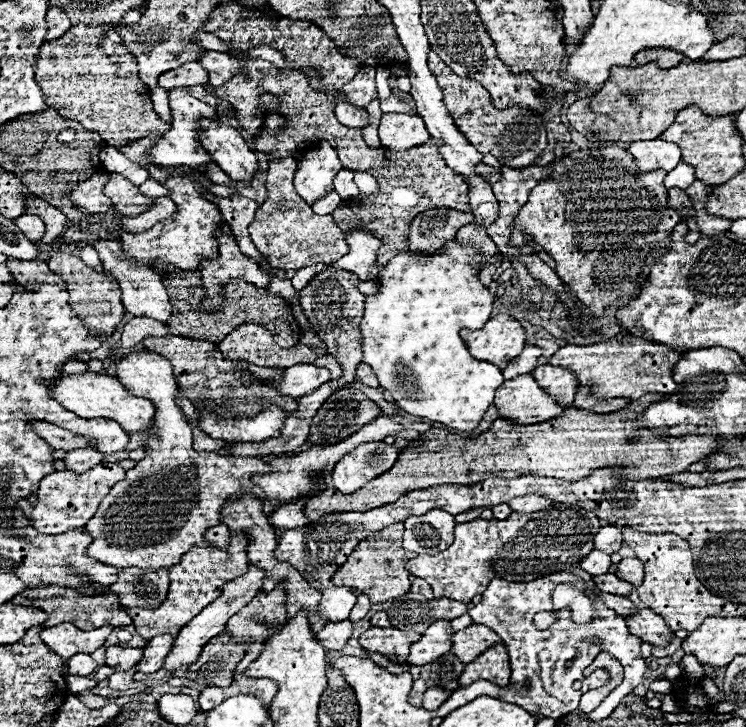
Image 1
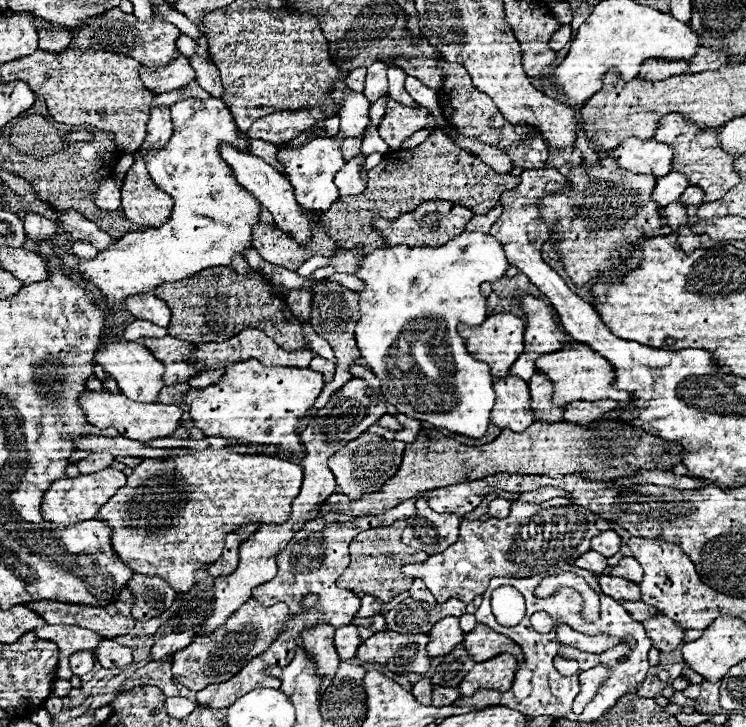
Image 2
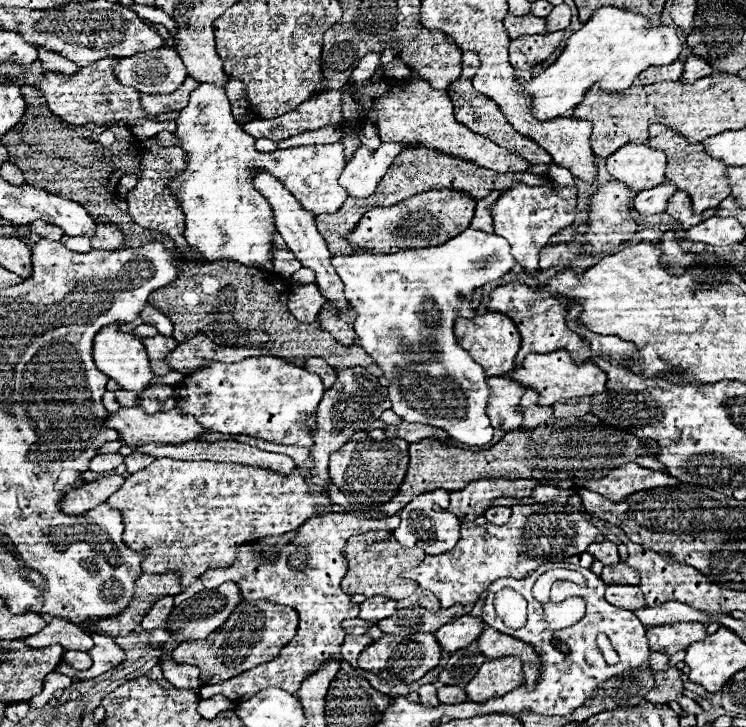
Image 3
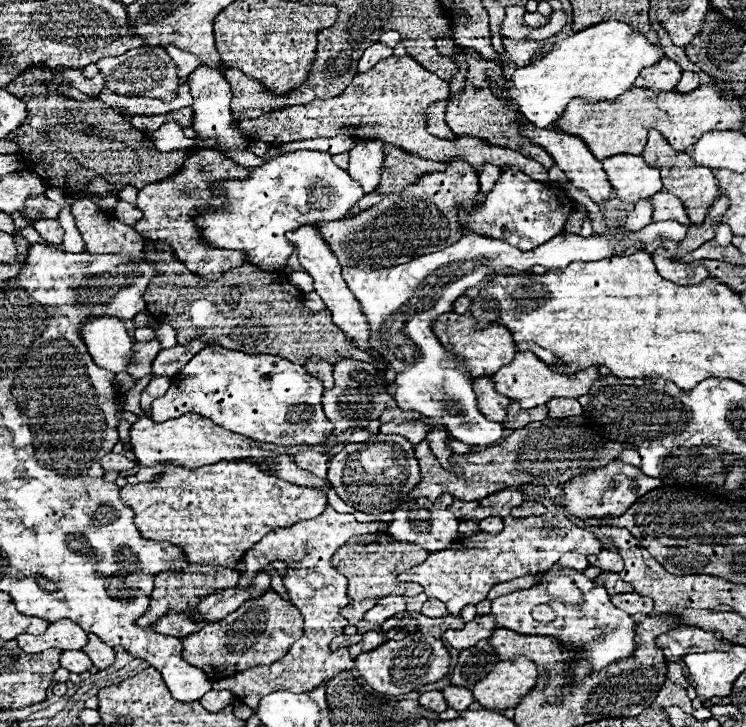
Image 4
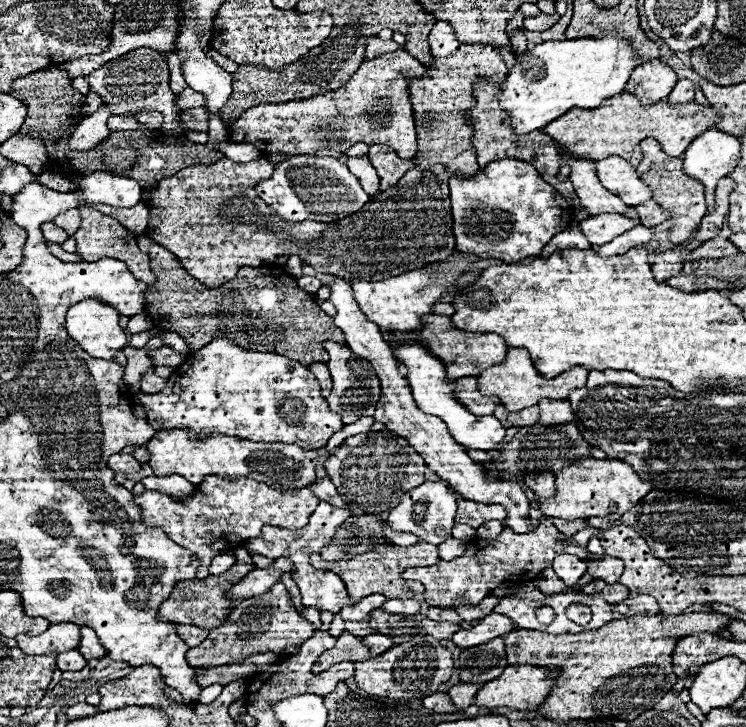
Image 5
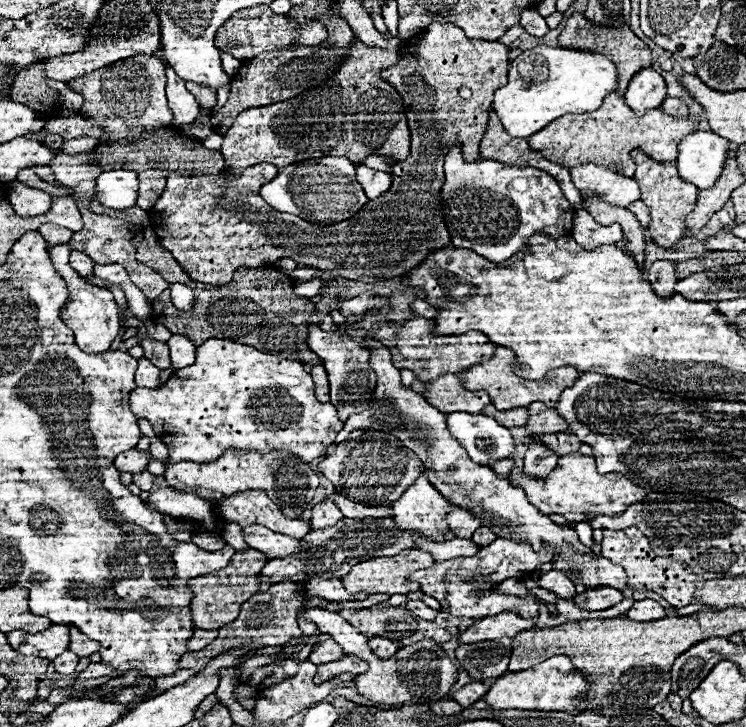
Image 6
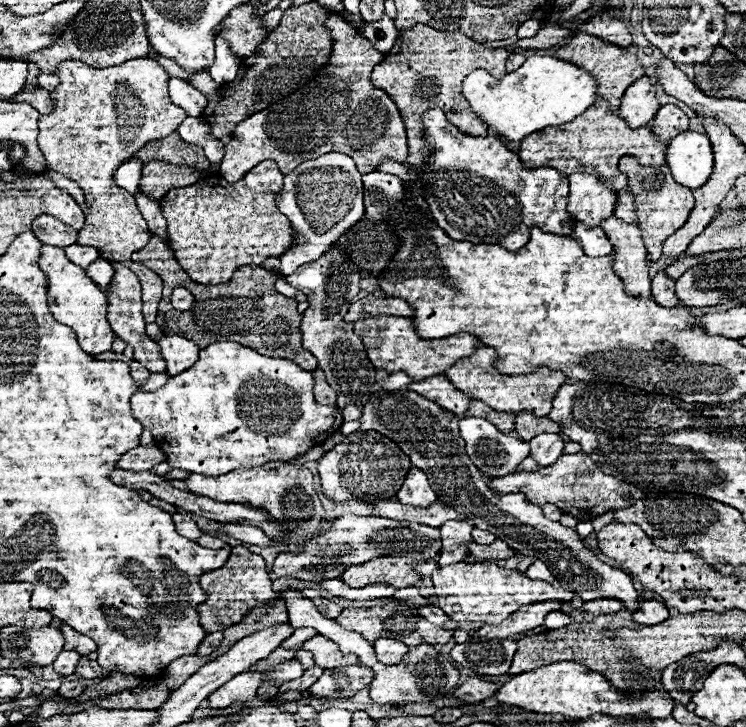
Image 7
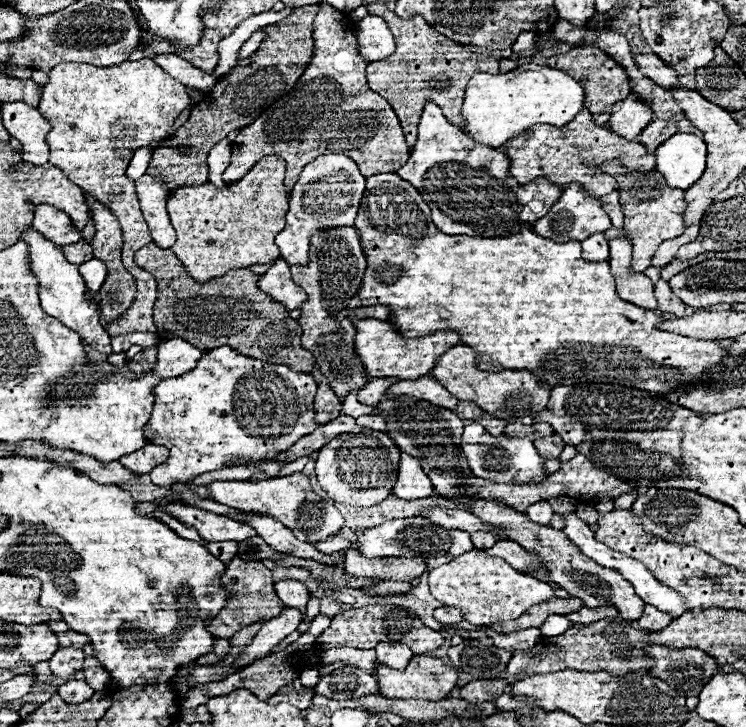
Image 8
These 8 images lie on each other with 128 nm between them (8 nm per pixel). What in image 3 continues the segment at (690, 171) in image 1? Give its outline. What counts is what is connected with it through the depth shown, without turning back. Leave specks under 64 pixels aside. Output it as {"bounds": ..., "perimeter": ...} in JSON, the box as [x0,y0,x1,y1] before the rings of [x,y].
{"bounds":[634,180,676,216],"perimeter":[[[666,180],[664,184],[644,190],[636,196],[634,200],[634,208],[642,214],[642,216],[652,216],[652,214],[660,214],[666,210],[666,202],[670,198],[670,194],[674,194],[676,188],[670,184],[670,180]]]}

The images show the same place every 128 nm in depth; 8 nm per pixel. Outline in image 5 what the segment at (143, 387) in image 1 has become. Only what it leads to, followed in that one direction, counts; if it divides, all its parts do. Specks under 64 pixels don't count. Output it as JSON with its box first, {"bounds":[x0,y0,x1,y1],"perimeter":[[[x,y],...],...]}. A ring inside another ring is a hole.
{"bounds":[66,298,320,580],"perimeter":[[[96,298],[82,300],[82,302],[68,308],[66,330],[90,356],[102,358],[102,360],[114,360],[114,354],[118,350],[122,350],[128,342],[126,332],[118,326],[118,312],[110,304],[96,300]],[[210,476],[204,486],[196,486],[192,498],[186,502],[176,502],[166,494],[152,490],[134,496],[134,500],[140,504],[144,522],[148,526],[162,528],[178,546],[198,554],[202,562],[198,572],[200,580],[208,576],[210,558],[214,558],[214,554],[220,550],[238,548],[240,542],[254,538],[254,534],[258,534],[266,524],[286,530],[300,530],[306,526],[310,514],[320,502],[308,488],[302,488],[298,492],[280,492],[252,478],[222,480],[218,476]]]}

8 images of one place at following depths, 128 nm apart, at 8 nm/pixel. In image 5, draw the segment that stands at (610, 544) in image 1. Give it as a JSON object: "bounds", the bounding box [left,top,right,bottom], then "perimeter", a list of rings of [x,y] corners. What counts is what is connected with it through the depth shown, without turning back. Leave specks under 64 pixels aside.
{"bounds":[588,556,624,584],"perimeter":[[[598,556],[598,562],[588,562],[588,574],[592,578],[616,584],[624,572],[624,562],[610,556]]]}

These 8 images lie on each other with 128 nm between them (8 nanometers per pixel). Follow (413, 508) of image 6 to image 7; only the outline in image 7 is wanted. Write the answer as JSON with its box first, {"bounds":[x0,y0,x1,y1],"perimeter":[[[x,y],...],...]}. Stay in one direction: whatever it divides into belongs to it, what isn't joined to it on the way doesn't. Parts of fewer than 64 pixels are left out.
{"bounds":[396,466,436,508],"perimeter":[[[412,466],[408,470],[408,476],[406,476],[402,488],[398,490],[396,498],[402,504],[420,506],[420,508],[426,508],[426,506],[430,506],[430,504],[436,502],[436,494],[432,492],[432,488],[428,484],[426,474],[422,470],[418,470],[416,466]]]}

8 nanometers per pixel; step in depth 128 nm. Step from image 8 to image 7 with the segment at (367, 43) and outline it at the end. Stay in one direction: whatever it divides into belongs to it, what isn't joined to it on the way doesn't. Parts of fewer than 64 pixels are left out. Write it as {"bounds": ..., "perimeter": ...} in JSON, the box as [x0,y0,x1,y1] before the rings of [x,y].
{"bounds":[362,14,398,54],"perimeter":[[[384,14],[378,22],[362,22],[362,36],[382,54],[388,54],[398,38],[398,30],[394,26],[394,20]]]}

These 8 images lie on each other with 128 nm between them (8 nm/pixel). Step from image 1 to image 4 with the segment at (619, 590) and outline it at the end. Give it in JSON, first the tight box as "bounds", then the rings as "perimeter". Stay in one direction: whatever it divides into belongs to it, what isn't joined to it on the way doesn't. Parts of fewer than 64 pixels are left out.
{"bounds":[612,592,654,616],"perimeter":[[[636,592],[630,594],[616,594],[612,596],[614,606],[618,606],[620,610],[624,610],[626,614],[634,616],[634,614],[650,614],[654,608],[654,600],[648,596],[640,596]]]}

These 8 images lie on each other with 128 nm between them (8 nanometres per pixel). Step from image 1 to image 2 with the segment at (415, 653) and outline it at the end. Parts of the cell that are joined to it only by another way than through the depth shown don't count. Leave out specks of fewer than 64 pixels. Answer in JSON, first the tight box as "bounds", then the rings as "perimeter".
{"bounds":[428,616,464,658],"perimeter":[[[446,616],[440,622],[434,624],[430,630],[430,644],[428,644],[428,654],[430,658],[450,654],[454,646],[460,646],[464,642],[464,630],[460,628],[460,622],[456,616]]]}

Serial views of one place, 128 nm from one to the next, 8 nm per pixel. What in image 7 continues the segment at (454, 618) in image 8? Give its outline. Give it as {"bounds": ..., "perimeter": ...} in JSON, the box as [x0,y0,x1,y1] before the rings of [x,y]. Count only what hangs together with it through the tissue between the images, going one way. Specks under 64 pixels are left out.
{"bounds":[418,606,450,626],"perimeter":[[[424,606],[424,608],[420,608],[418,612],[420,612],[420,616],[424,616],[428,622],[438,624],[438,626],[442,626],[444,622],[448,622],[448,620],[450,620],[450,618],[448,618],[448,614],[446,614],[444,610],[440,610],[438,606]]]}

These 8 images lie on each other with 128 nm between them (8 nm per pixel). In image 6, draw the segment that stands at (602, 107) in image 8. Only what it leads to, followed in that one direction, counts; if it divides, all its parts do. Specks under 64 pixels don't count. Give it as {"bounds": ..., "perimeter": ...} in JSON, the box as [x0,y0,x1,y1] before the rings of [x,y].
{"bounds":[558,14,652,96],"perimeter":[[[574,14],[572,18],[568,18],[566,28],[562,30],[558,44],[562,48],[570,48],[570,50],[590,50],[590,52],[598,52],[598,54],[606,54],[618,72],[618,82],[616,82],[616,92],[622,96],[626,92],[628,82],[632,80],[632,76],[644,68],[648,68],[652,64],[652,56],[648,46],[630,30],[630,28],[606,28],[606,26],[594,26],[592,22],[588,22],[582,14]]]}

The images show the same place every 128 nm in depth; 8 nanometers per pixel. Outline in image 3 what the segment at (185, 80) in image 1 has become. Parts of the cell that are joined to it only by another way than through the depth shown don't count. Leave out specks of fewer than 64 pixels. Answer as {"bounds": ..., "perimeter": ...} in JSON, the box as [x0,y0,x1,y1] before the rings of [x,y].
{"bounds":[114,48,188,94],"perimeter":[[[172,48],[146,50],[128,58],[118,58],[114,76],[124,86],[134,86],[142,94],[172,94],[182,86],[188,72]]]}

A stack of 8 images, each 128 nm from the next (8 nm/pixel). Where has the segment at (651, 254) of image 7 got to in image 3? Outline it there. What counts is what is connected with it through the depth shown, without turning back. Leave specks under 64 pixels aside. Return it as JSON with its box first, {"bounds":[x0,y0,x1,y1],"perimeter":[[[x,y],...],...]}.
{"bounds":[648,124,730,214],"perimeter":[[[652,124],[650,126],[648,146],[654,148],[654,150],[662,150],[666,154],[666,158],[668,158],[666,178],[678,190],[684,190],[690,196],[694,214],[700,214],[700,212],[704,212],[708,208],[718,206],[730,194],[730,186],[726,184],[726,176],[724,176],[724,172],[726,172],[724,162],[718,162],[716,158],[710,158],[702,150],[702,144],[688,144],[682,136],[674,134],[670,128],[666,128],[662,124]]]}

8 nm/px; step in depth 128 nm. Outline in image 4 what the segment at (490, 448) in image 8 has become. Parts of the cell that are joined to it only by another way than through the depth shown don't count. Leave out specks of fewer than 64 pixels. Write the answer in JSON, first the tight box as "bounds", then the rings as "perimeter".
{"bounds":[344,222,688,446],"perimeter":[[[650,222],[638,232],[626,232],[622,236],[590,236],[580,238],[574,234],[554,236],[542,246],[520,252],[518,248],[478,234],[466,234],[452,246],[410,260],[394,268],[378,272],[344,268],[344,280],[352,290],[354,298],[362,304],[362,312],[370,324],[372,346],[386,358],[390,368],[396,370],[394,400],[404,410],[416,410],[426,418],[442,422],[454,440],[470,446],[490,446],[502,438],[502,424],[490,422],[476,408],[476,396],[472,390],[472,378],[466,374],[466,364],[448,350],[442,348],[436,334],[432,332],[432,320],[440,314],[452,312],[452,304],[468,288],[478,286],[482,280],[498,274],[502,268],[530,270],[540,264],[544,268],[564,268],[570,262],[596,262],[612,256],[622,256],[630,246],[650,244],[660,238],[682,242],[688,226],[678,222]]]}

